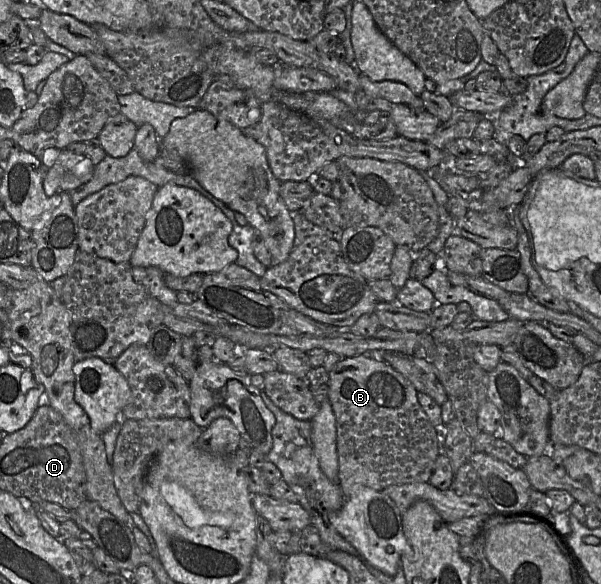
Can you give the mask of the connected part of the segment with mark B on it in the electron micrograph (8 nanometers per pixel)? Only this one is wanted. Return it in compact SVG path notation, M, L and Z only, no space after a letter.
M360 355L356 357L341 359L329 373L329 402L336 418L337 429L337 454L338 454L338 481L340 489L345 497L350 496L351 491L357 488L368 487L376 491L383 491L391 485L401 485L409 483L427 483L433 471L434 463L442 453L442 447L438 439L437 431L429 421L426 413L422 409L417 398L418 391L402 374L395 371L384 362L379 356Z

